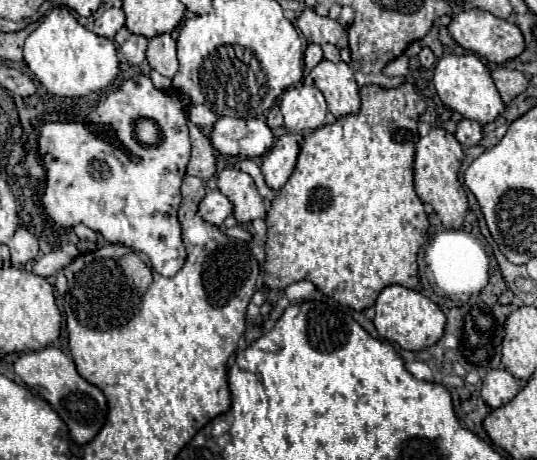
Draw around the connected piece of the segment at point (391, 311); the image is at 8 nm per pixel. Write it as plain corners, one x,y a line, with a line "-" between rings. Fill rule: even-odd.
388,285
388,287
384,287
380,291
380,295
378,295
378,299
376,299
374,309
376,309
374,325
376,325
376,331
380,333
380,337
386,339
386,341
390,339
390,341
398,343
406,351
426,349
426,347
434,345
444,333
446,317
438,309
438,305
432,303
422,293
406,289
402,285

